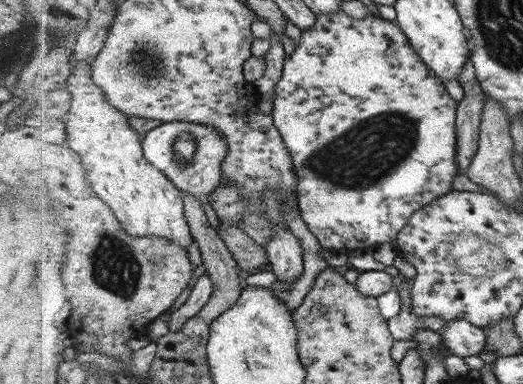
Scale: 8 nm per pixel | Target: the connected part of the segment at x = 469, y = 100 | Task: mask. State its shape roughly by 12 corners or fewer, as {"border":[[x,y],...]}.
{"border":[[469,43],[457,77],[464,90],[457,110],[457,162],[466,172],[477,152],[486,95],[475,77]]}

